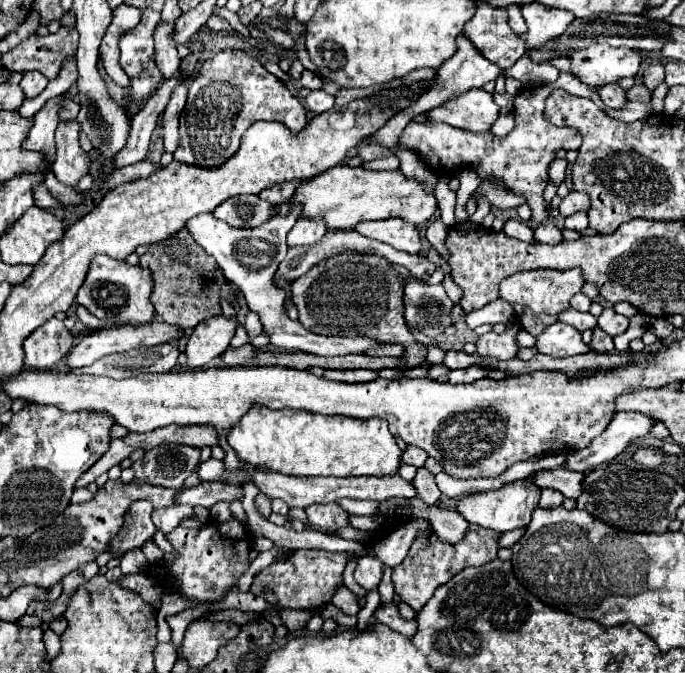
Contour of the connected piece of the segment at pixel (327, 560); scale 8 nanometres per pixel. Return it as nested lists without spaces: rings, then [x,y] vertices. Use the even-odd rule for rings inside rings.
[[[294,550],[288,558],[278,560],[256,574],[252,584],[252,594],[262,596],[264,588],[272,588],[282,608],[296,608],[296,610],[318,610],[322,604],[328,604],[338,586],[342,586],[342,572],[346,560],[350,556],[358,556],[356,552],[326,552],[326,550]]]

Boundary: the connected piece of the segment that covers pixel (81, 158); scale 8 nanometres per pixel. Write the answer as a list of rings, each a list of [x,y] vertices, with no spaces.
[[[76,120],[60,122],[56,128],[56,160],[52,172],[66,186],[76,186],[90,168],[90,158],[78,144],[78,134],[80,124]]]

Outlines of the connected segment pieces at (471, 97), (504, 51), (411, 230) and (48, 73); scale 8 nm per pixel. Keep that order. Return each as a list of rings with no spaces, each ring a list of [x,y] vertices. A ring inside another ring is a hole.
[[[472,88],[470,92],[454,96],[442,106],[432,108],[426,112],[426,118],[446,122],[454,128],[470,132],[486,132],[490,128],[490,122],[496,122],[498,110],[500,108],[496,106],[492,94],[484,92],[482,88]]]
[[[478,2],[474,18],[464,26],[464,34],[474,40],[485,58],[504,69],[512,68],[526,52],[524,38],[516,36],[508,26],[506,10],[490,8],[486,2]]]
[[[390,218],[390,220],[378,220],[378,222],[362,222],[356,224],[354,230],[366,238],[380,240],[384,244],[390,244],[396,250],[408,252],[408,254],[420,254],[420,232],[412,224],[406,224],[404,220]]]
[[[60,28],[56,34],[38,36],[32,34],[18,48],[6,54],[6,68],[12,72],[38,70],[46,78],[56,78],[64,60],[76,54],[78,30]]]

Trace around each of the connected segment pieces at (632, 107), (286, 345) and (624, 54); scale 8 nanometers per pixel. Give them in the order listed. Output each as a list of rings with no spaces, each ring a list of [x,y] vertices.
[[[602,102],[601,108],[608,114],[608,116],[610,116],[610,118],[620,120],[620,122],[644,120],[644,118],[650,114],[650,106],[648,106],[648,104],[634,104],[634,102],[626,104],[626,108],[622,108],[622,110],[610,110],[610,108],[606,108],[604,102]]]
[[[294,204],[294,208],[286,216],[274,216],[266,224],[262,224],[258,228],[250,228],[250,230],[230,228],[226,222],[216,220],[212,214],[198,214],[198,216],[194,216],[194,226],[190,226],[190,232],[192,232],[194,240],[210,256],[216,258],[226,280],[240,288],[248,308],[260,316],[264,334],[270,338],[272,346],[276,346],[284,352],[308,352],[308,354],[318,354],[318,356],[360,354],[368,348],[380,346],[376,340],[366,340],[366,338],[318,336],[318,334],[306,330],[300,322],[288,318],[288,314],[284,310],[286,292],[274,286],[274,272],[278,270],[278,264],[286,256],[286,250],[288,250],[286,234],[294,226],[294,222],[300,218],[300,212],[302,212],[302,206]]]
[[[592,44],[586,50],[570,50],[570,74],[590,88],[602,88],[622,78],[634,78],[640,70],[640,54],[630,48]]]

